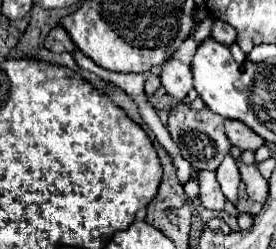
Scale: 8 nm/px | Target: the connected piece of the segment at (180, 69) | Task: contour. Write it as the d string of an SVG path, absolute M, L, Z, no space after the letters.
M171 58L163 64L161 82L163 82L167 94L171 94L177 100L183 100L187 96L187 92L193 88L191 68L187 64Z

